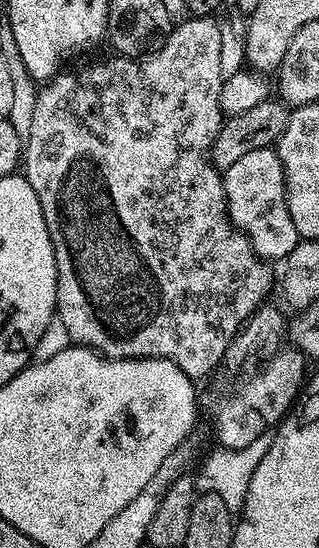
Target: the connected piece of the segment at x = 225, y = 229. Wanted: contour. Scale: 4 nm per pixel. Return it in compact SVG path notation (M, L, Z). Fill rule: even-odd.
M196 16L187 18L184 24L176 23L167 35L166 42L146 58L115 54L112 55L112 60L103 60L100 64L83 69L77 75L62 73L52 76L49 82L38 89L31 131L25 137L25 151L21 156L22 163L27 163L25 175L29 186L33 186L45 216L51 216L55 224L75 282L89 308L96 311L103 336L107 340L119 342L111 359L133 360L140 356L162 356L175 361L179 369L195 382L222 365L223 355L232 338L250 316L264 307L263 299L271 292L272 265L255 253L250 238L231 223L223 178L210 158L211 147L225 121L224 112L219 108L219 95L225 79L221 66L225 32L213 21L214 19L205 16Z

